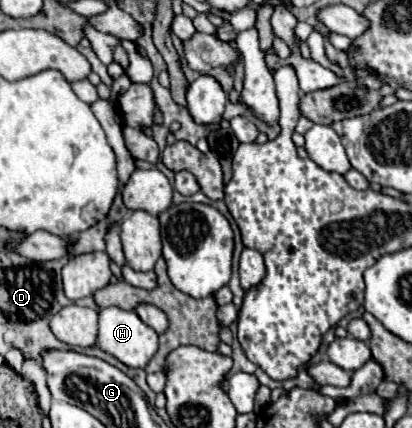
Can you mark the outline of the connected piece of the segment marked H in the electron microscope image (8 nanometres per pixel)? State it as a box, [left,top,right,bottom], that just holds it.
[98,308,158,368]

